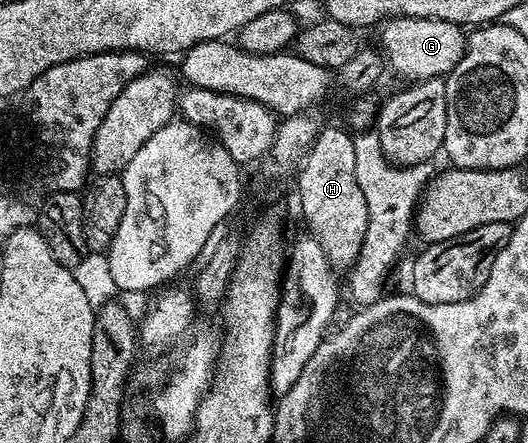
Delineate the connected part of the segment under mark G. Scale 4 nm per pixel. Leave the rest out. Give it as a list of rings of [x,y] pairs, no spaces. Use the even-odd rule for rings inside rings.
[[[398,16],[387,19],[382,27],[384,28],[380,46],[389,67],[410,77],[410,80],[449,75],[466,53],[467,33],[461,25],[450,20]]]

